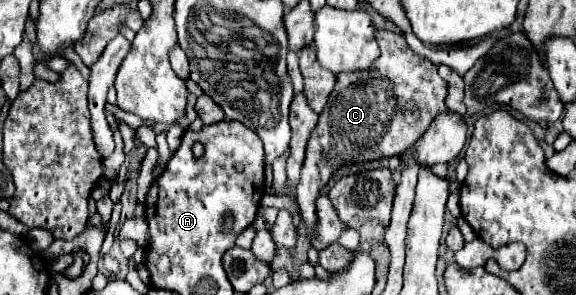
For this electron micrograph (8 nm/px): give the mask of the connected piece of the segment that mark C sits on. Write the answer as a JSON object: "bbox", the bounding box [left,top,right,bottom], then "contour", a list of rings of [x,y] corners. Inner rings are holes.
{"bbox":[298,30,448,238],"contour":[[[376,30],[376,40],[382,50],[380,58],[368,70],[336,76],[336,86],[308,140],[298,184],[298,204],[302,222],[310,230],[308,238],[316,234],[316,200],[338,168],[400,156],[414,146],[438,114],[448,112],[444,102],[448,82],[438,76],[436,64],[414,54],[404,36],[396,32]]]}

